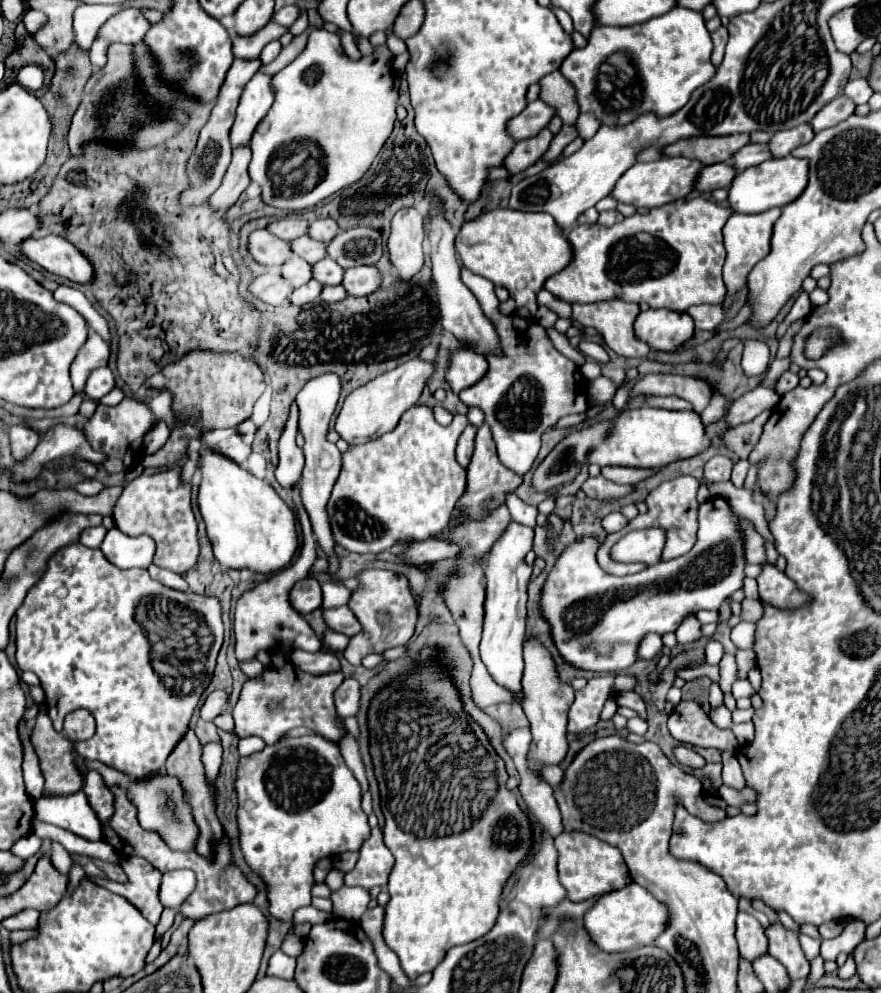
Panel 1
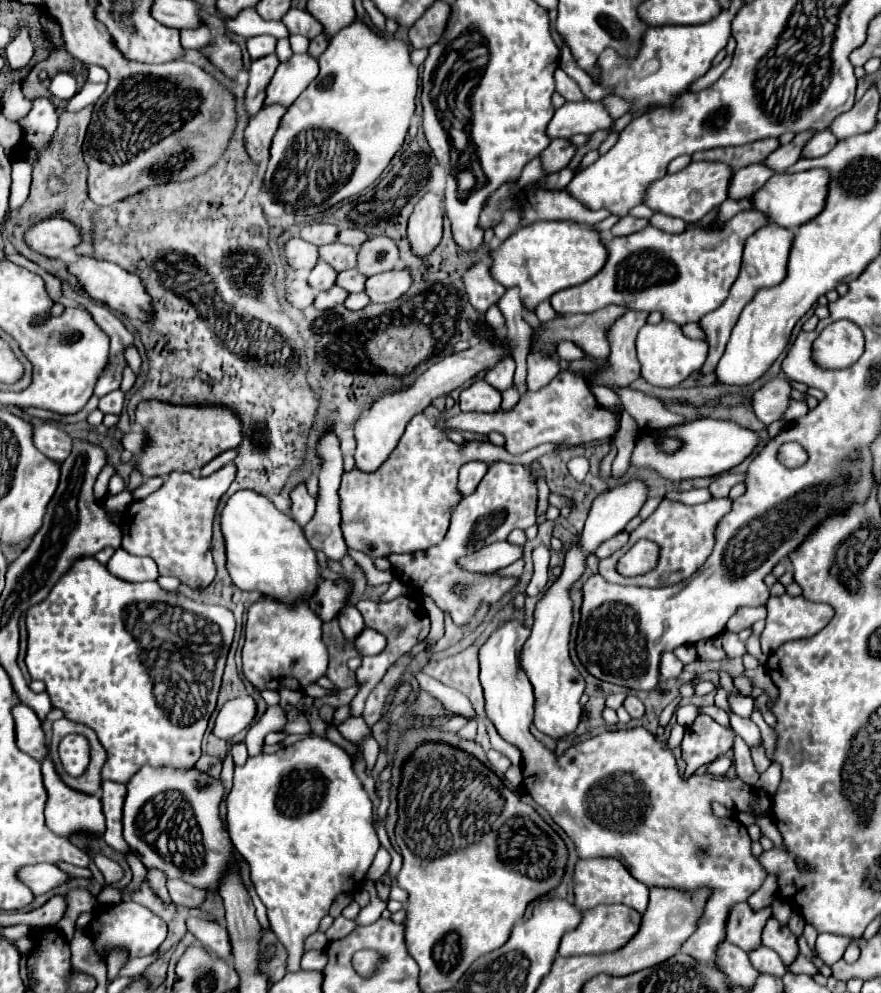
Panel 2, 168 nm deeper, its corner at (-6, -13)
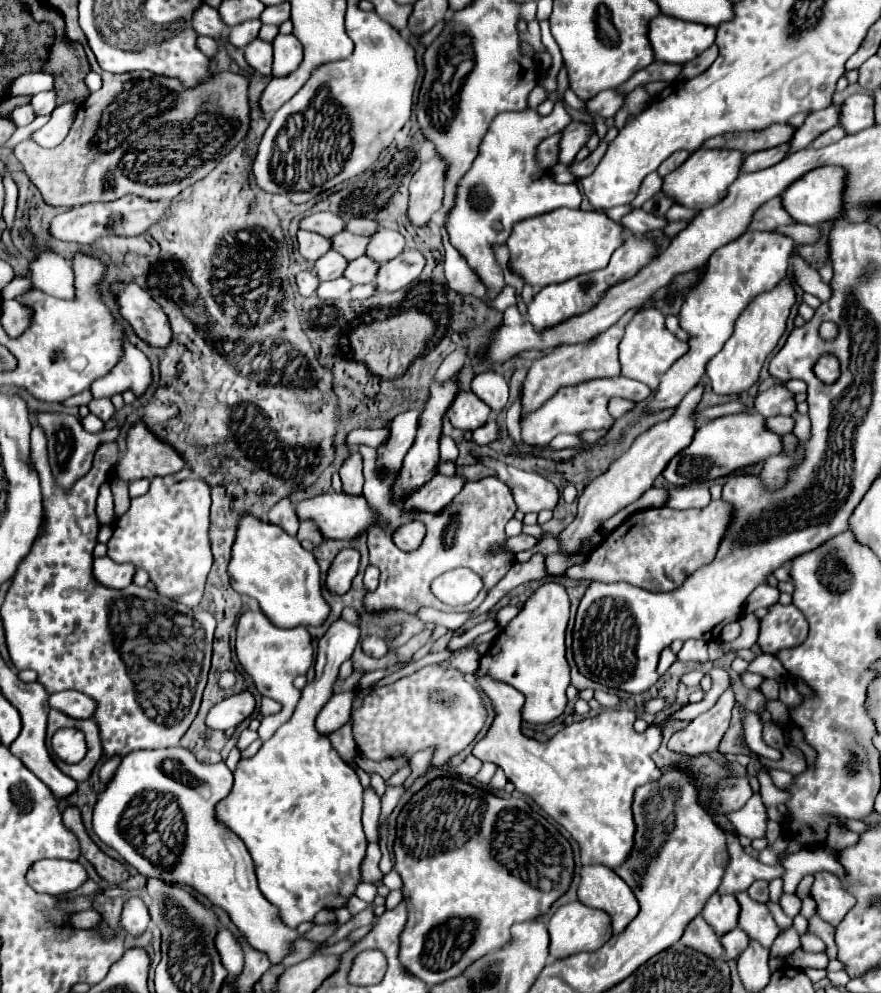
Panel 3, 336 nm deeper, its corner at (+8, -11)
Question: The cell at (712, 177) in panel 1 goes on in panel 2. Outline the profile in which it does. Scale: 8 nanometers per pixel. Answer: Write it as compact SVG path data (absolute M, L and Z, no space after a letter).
M753 164L737 170L733 174L733 182L729 188L729 198L743 198L755 194L775 172L767 168L767 164Z

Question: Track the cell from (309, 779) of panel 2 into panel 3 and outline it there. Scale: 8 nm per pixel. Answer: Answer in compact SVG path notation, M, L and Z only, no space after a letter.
M337 618L329 626L317 646L315 682L303 688L293 716L273 734L273 738L263 742L255 756L239 760L233 772L235 782L231 792L215 806L217 822L227 826L247 846L255 864L261 894L279 910L281 922L289 928L297 928L301 922L313 920L323 908L345 906L349 896L355 892L355 886L361 882L359 868L367 848L361 828L363 786L357 774L333 750L329 738L319 734L315 728L315 716L333 696L333 684L339 676L339 666L351 658L359 634L359 626L349 624L343 618Z

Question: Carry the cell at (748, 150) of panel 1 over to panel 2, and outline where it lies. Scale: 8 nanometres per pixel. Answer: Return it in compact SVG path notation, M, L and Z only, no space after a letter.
M801 132L801 134L797 134L789 144L779 146L779 148L765 160L765 164L767 164L769 168L773 168L775 172L785 172L789 166L793 166L793 164L801 158L803 144L807 144L807 140L809 140L813 134L815 134L815 132Z

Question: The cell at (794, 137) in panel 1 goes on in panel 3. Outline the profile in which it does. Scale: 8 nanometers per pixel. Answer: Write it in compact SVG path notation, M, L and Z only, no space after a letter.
M835 126L835 128L823 132L821 136L817 136L817 138L811 142L811 148L823 148L823 146L829 146L829 144L841 140L843 136L845 136L845 132L843 132L839 126Z

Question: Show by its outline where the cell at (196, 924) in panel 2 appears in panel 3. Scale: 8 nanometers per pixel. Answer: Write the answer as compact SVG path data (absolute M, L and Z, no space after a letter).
M227 928L217 930L215 948L217 948L221 962L227 968L227 972L231 976L237 976L241 972L241 966L243 966L243 954L241 954L241 946L237 944L235 936Z

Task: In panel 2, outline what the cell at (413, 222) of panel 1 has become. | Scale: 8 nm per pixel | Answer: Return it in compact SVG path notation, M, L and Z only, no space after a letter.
M427 192L415 206L409 218L407 234L411 240L411 248L417 256L427 256L441 242L443 214L443 198L435 192Z

